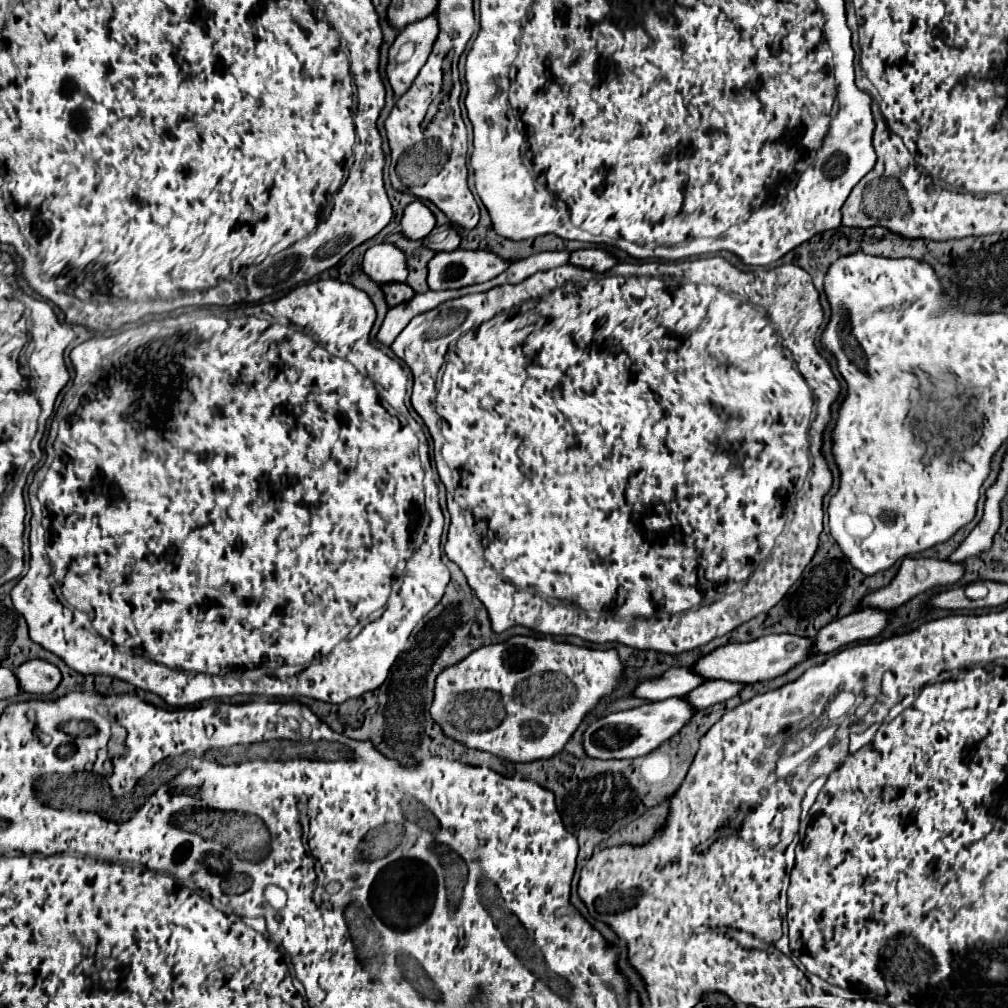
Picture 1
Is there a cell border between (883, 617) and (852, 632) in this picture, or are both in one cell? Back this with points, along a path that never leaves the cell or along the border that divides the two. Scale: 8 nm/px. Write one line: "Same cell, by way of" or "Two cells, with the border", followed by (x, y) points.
Same cell, by way of (867, 623)

